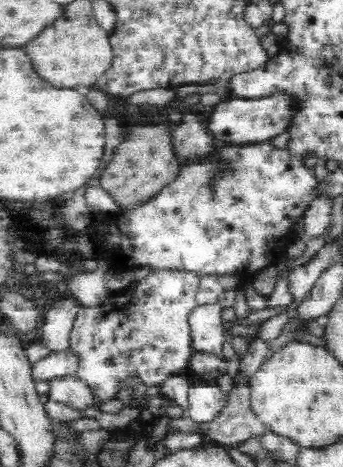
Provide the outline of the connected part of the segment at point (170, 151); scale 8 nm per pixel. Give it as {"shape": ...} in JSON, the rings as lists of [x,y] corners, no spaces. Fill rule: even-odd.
{"shape":[[[156,122],[156,124],[134,124],[128,128],[128,136],[122,137],[122,142],[114,150],[114,156],[106,164],[100,182],[104,190],[120,204],[120,207],[133,208],[140,204],[144,198],[154,196],[165,185],[170,184],[180,173],[184,165],[182,158],[178,157],[174,149],[173,136],[166,122]]]}

